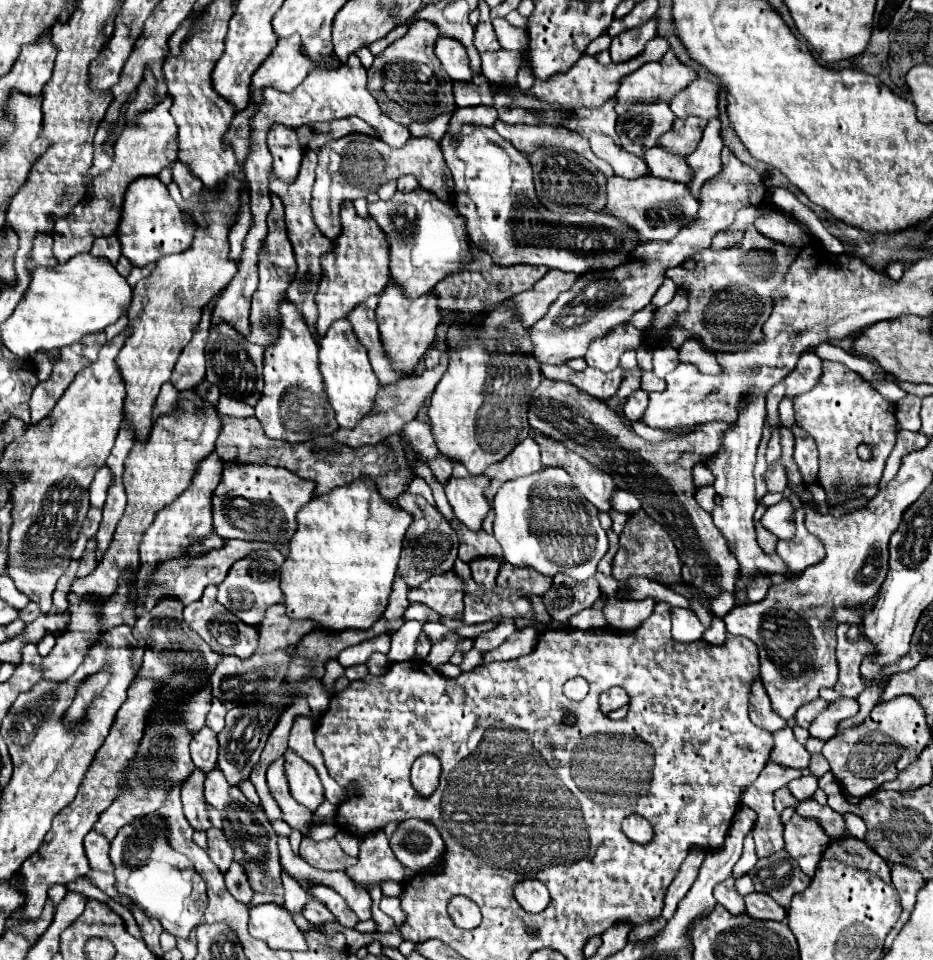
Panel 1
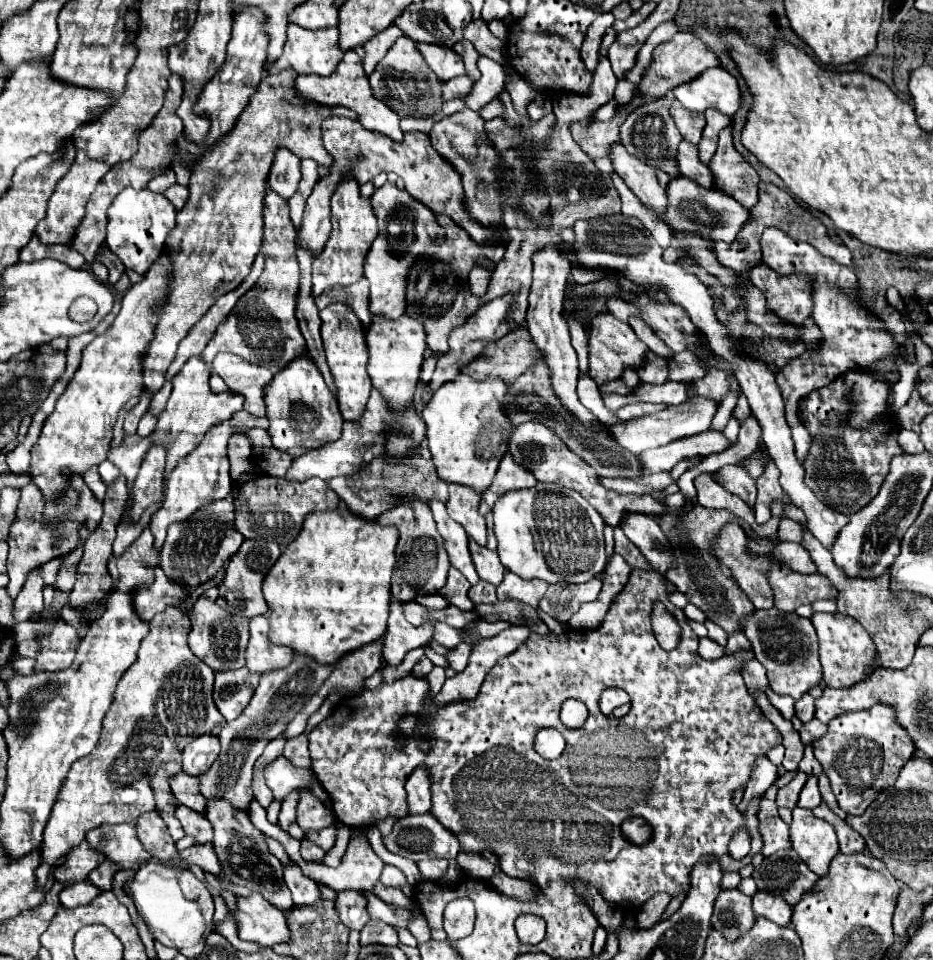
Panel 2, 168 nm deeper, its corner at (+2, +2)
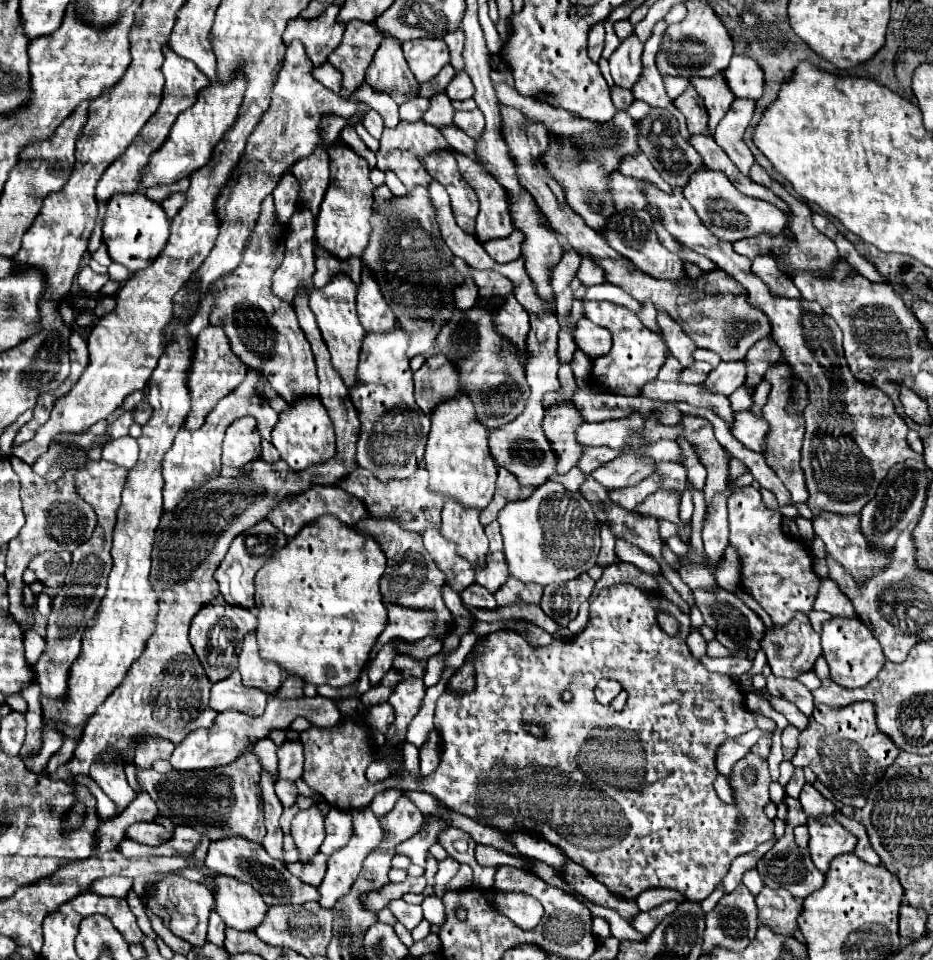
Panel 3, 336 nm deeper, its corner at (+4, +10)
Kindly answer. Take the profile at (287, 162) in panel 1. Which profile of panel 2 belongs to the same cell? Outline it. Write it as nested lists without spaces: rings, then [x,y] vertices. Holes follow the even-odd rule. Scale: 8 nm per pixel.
[[[278,150],[268,178],[270,190],[288,200],[296,194],[298,182],[300,182],[300,158],[294,158],[294,154],[290,154],[288,150]]]

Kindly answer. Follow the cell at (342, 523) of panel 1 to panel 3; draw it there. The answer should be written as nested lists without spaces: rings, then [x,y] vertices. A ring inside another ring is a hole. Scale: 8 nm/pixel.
[[[332,514],[320,516],[316,522],[310,522],[308,526],[304,526],[300,530],[300,534],[296,534],[284,548],[280,548],[280,552],[276,552],[256,574],[256,606],[258,606],[258,628],[256,628],[256,638],[258,638],[258,646],[260,646],[260,656],[266,660],[274,660],[278,662],[282,668],[286,668],[292,674],[302,676],[306,682],[312,682],[316,686],[320,684],[330,684],[330,686],[346,686],[358,680],[368,654],[376,642],[376,638],[380,636],[380,632],[384,630],[388,618],[386,618],[386,606],[380,598],[380,578],[384,574],[384,550],[380,550],[380,544],[370,536],[370,534],[360,534],[356,528],[344,526],[344,522],[340,522],[340,518],[334,518]]]

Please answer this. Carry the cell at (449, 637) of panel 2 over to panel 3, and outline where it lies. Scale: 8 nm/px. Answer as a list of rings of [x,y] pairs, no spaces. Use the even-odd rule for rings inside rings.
[[[426,636],[426,638],[422,638],[422,640],[414,642],[414,644],[406,644],[404,642],[404,646],[400,646],[398,652],[408,652],[408,654],[412,654],[418,660],[428,660],[430,656],[434,656],[434,654],[438,654],[442,650],[442,640],[444,638]]]

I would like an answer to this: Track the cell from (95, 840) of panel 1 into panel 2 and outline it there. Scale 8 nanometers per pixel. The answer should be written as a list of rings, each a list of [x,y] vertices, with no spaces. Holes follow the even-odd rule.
[[[116,824],[116,826],[100,826],[86,834],[90,846],[102,850],[106,858],[124,866],[124,870],[134,870],[136,864],[142,864],[152,858],[148,850],[144,850],[134,824]]]

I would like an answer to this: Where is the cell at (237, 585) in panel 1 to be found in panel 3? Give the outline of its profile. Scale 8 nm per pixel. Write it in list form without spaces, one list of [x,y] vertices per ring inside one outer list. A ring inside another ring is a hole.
[[[262,520],[258,524],[254,524],[250,530],[246,530],[244,534],[238,534],[232,544],[230,550],[226,552],[226,558],[222,560],[222,564],[216,570],[216,580],[220,584],[220,594],[224,596],[224,600],[232,606],[240,606],[246,610],[256,610],[256,602],[254,602],[254,576],[256,572],[262,568],[262,564],[272,558],[272,554],[276,554],[284,544],[288,542],[288,538],[276,530],[268,520]]]

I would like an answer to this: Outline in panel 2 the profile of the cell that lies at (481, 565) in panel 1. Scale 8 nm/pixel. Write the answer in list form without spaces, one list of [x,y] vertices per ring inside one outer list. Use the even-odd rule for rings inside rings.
[[[482,580],[476,586],[470,588],[468,596],[470,596],[470,600],[472,600],[474,606],[478,606],[478,604],[496,604],[498,602],[496,588],[490,586],[488,582],[482,582]]]

